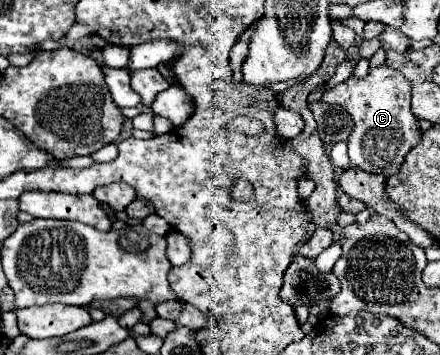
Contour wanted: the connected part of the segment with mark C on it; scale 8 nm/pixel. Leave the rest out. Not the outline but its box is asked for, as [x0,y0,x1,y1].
[323,65,421,175]

